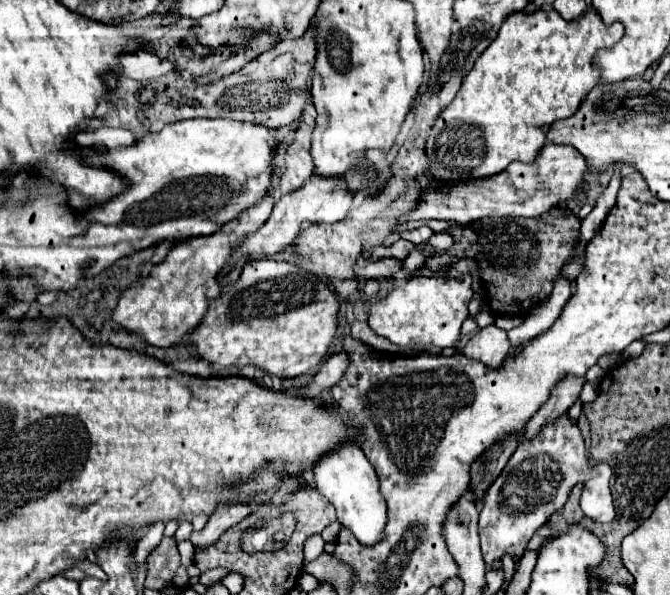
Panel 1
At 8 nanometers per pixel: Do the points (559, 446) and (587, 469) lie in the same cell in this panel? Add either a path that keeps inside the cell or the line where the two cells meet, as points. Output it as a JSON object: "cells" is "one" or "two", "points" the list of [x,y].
{"cells":"one","points":[[566,459]]}

